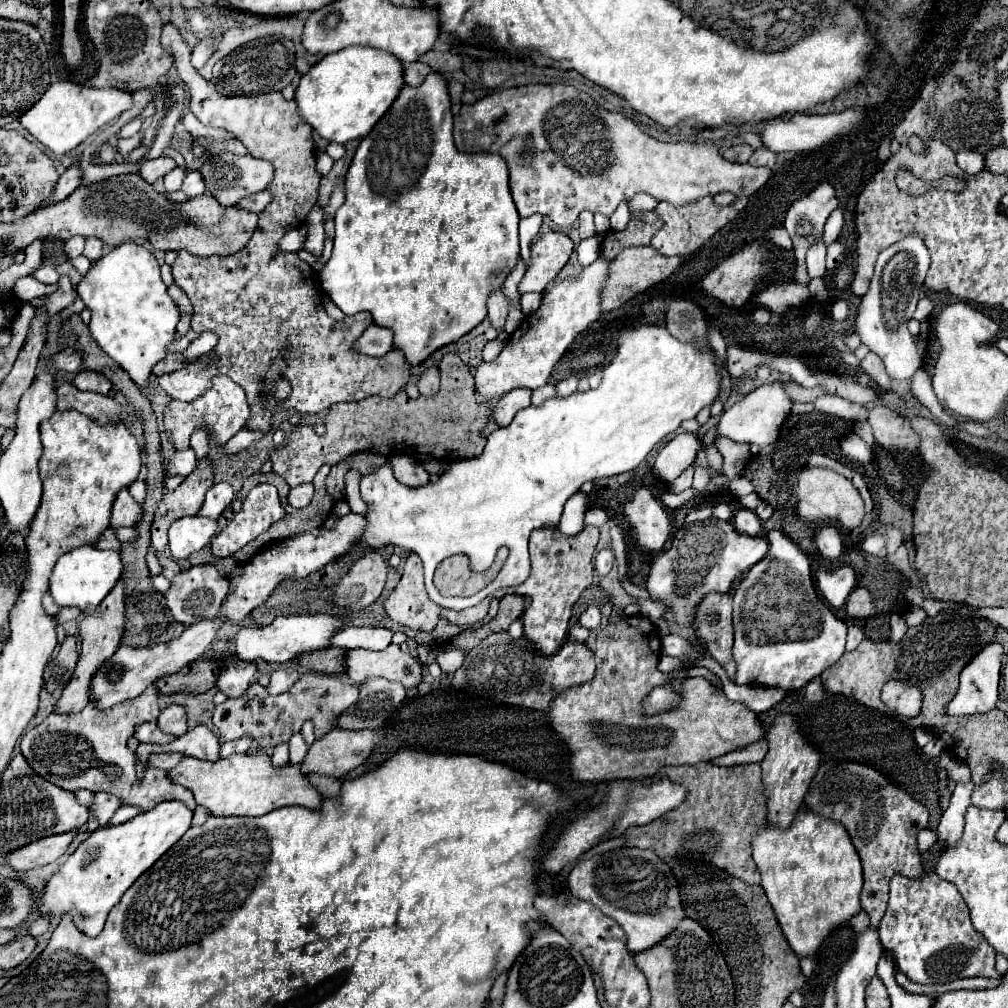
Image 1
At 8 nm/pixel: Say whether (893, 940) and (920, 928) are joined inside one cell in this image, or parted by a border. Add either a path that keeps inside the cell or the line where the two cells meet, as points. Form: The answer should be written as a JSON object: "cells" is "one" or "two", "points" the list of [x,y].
{"cells":"one","points":[[906,936]]}

